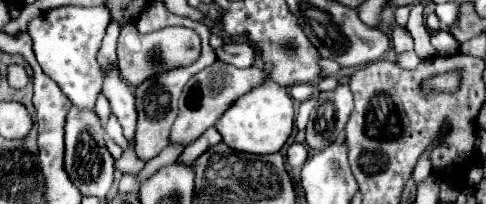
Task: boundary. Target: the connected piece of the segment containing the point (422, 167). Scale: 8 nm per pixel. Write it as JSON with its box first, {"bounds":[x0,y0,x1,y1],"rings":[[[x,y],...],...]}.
{"bounds":[412,152,432,184],"rings":[[[428,152],[418,160],[418,164],[416,164],[416,168],[414,168],[414,174],[412,174],[412,178],[414,178],[414,182],[416,184],[420,184],[422,180],[426,180],[428,176],[432,174],[432,168],[430,168],[430,160],[428,160]]]}

